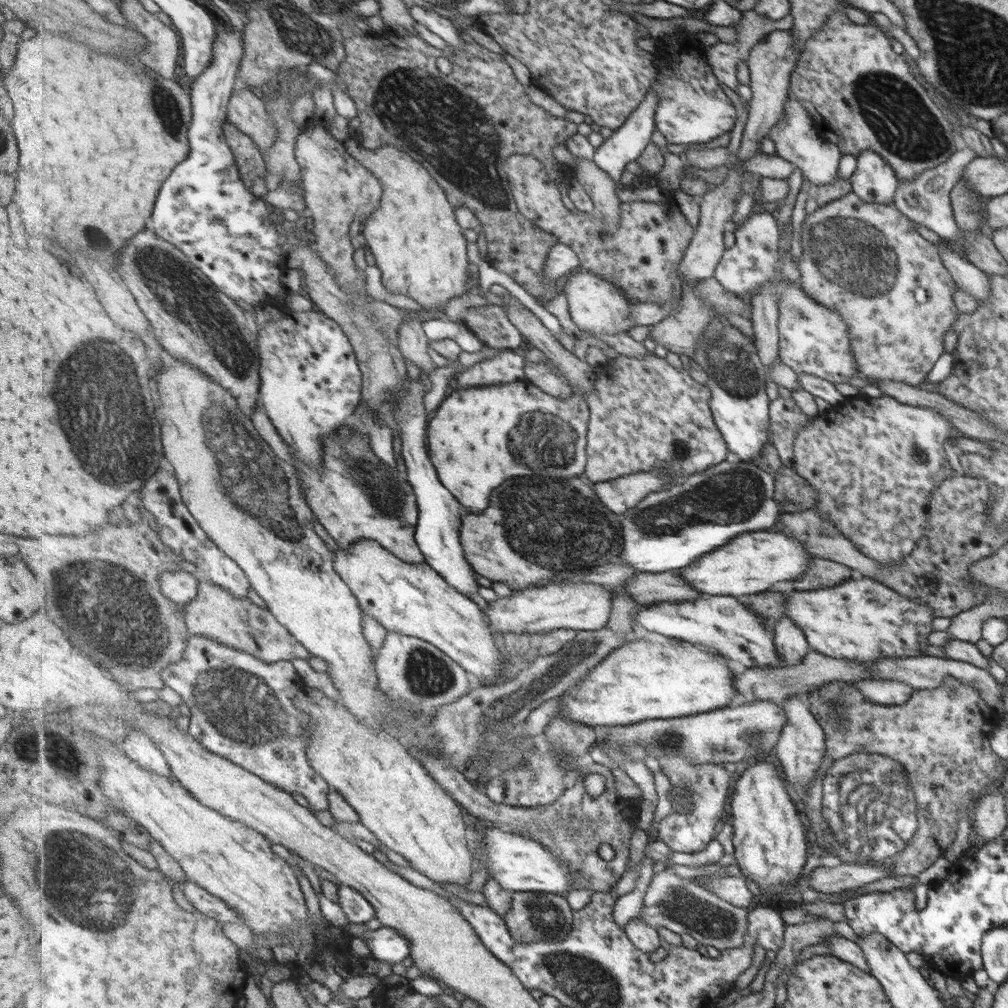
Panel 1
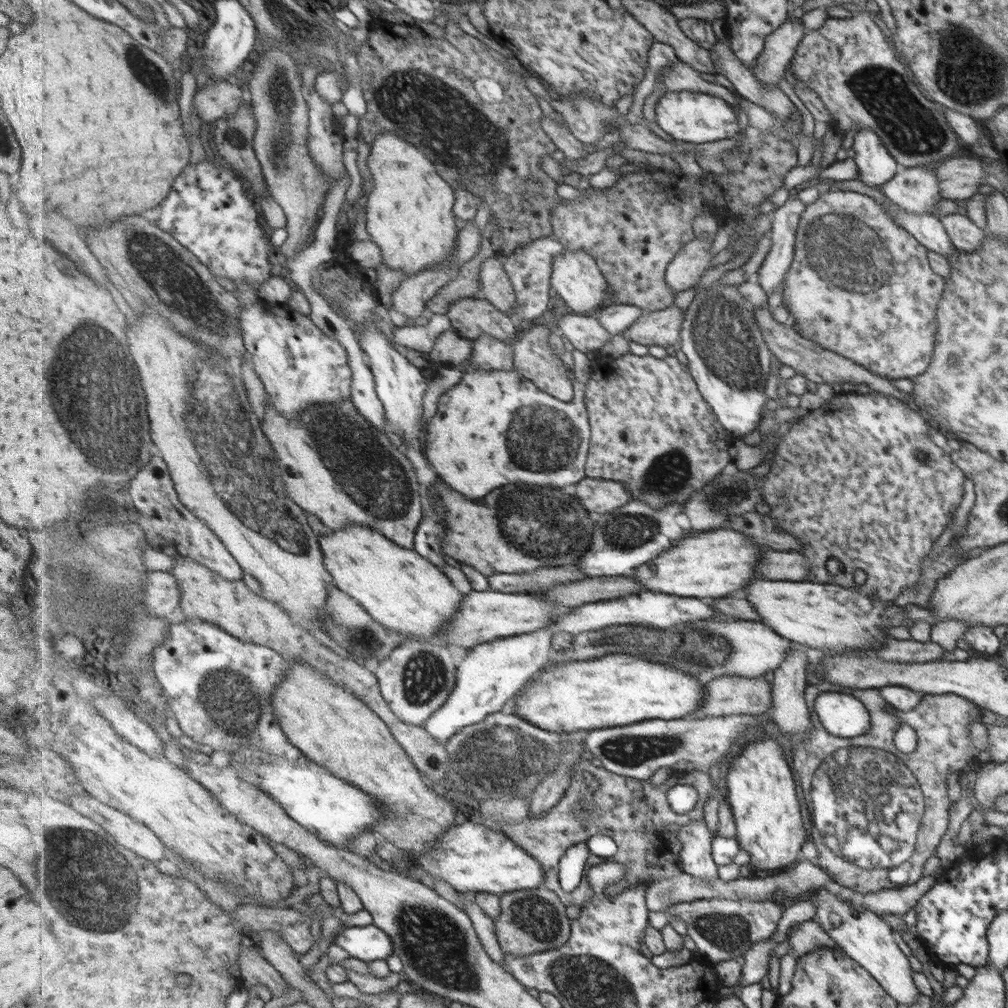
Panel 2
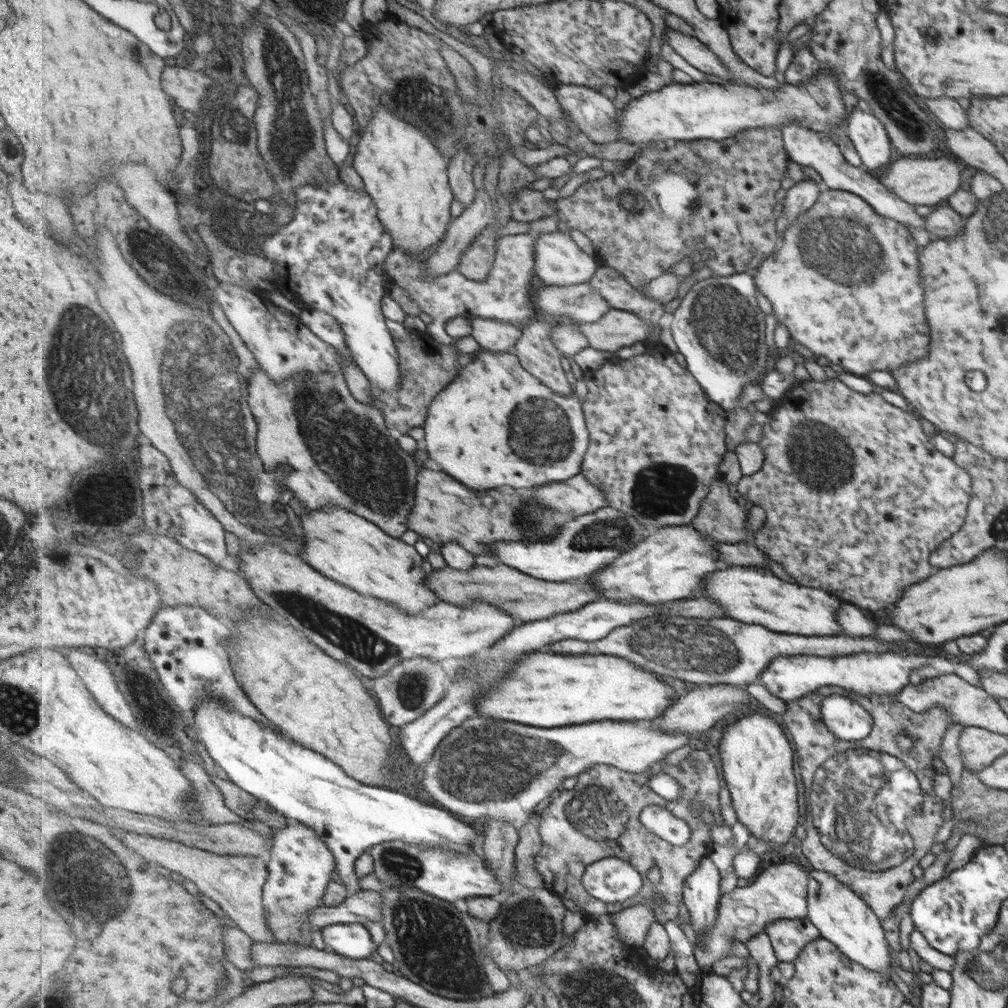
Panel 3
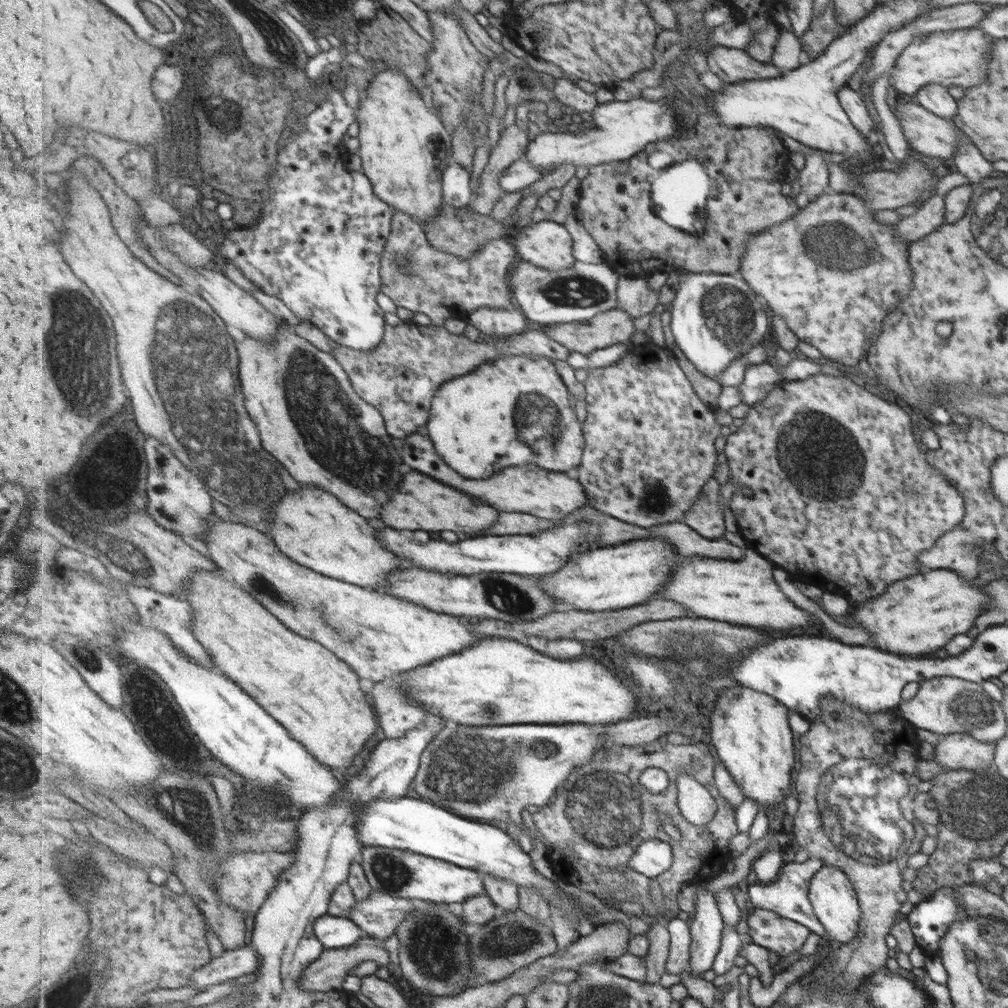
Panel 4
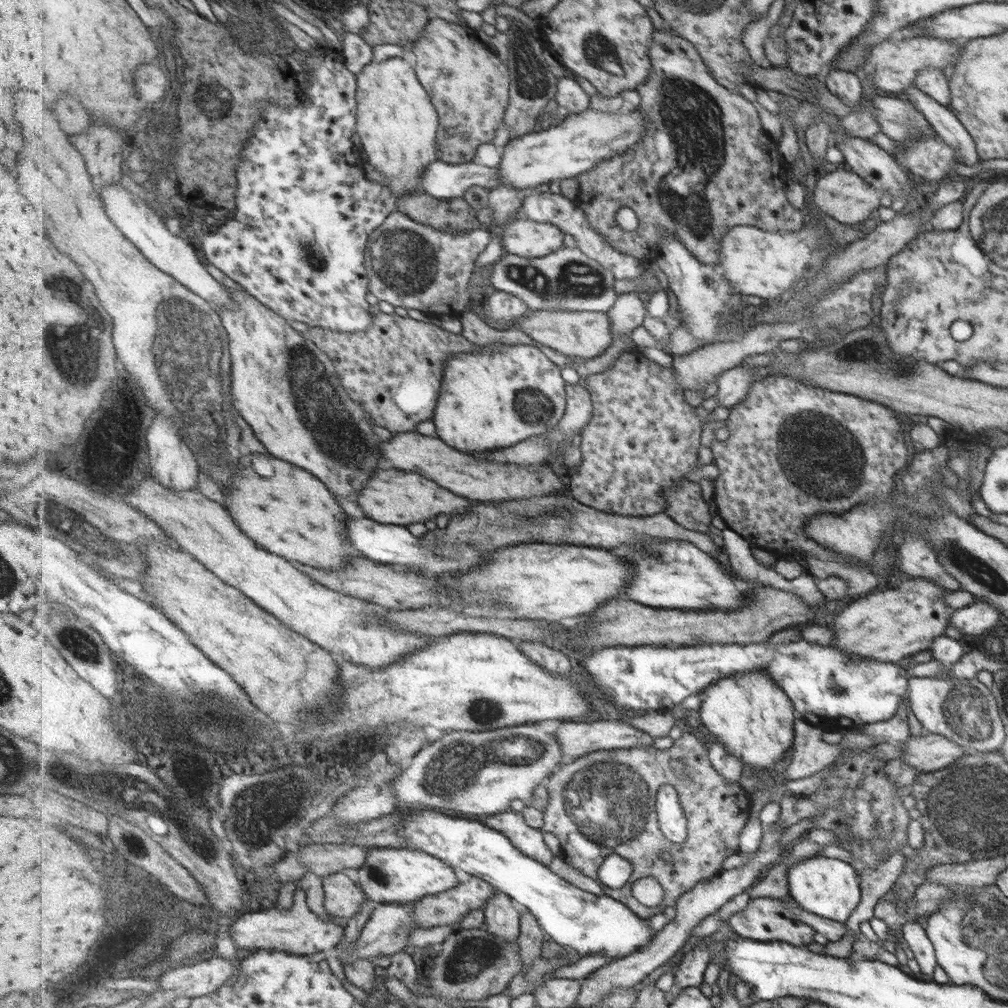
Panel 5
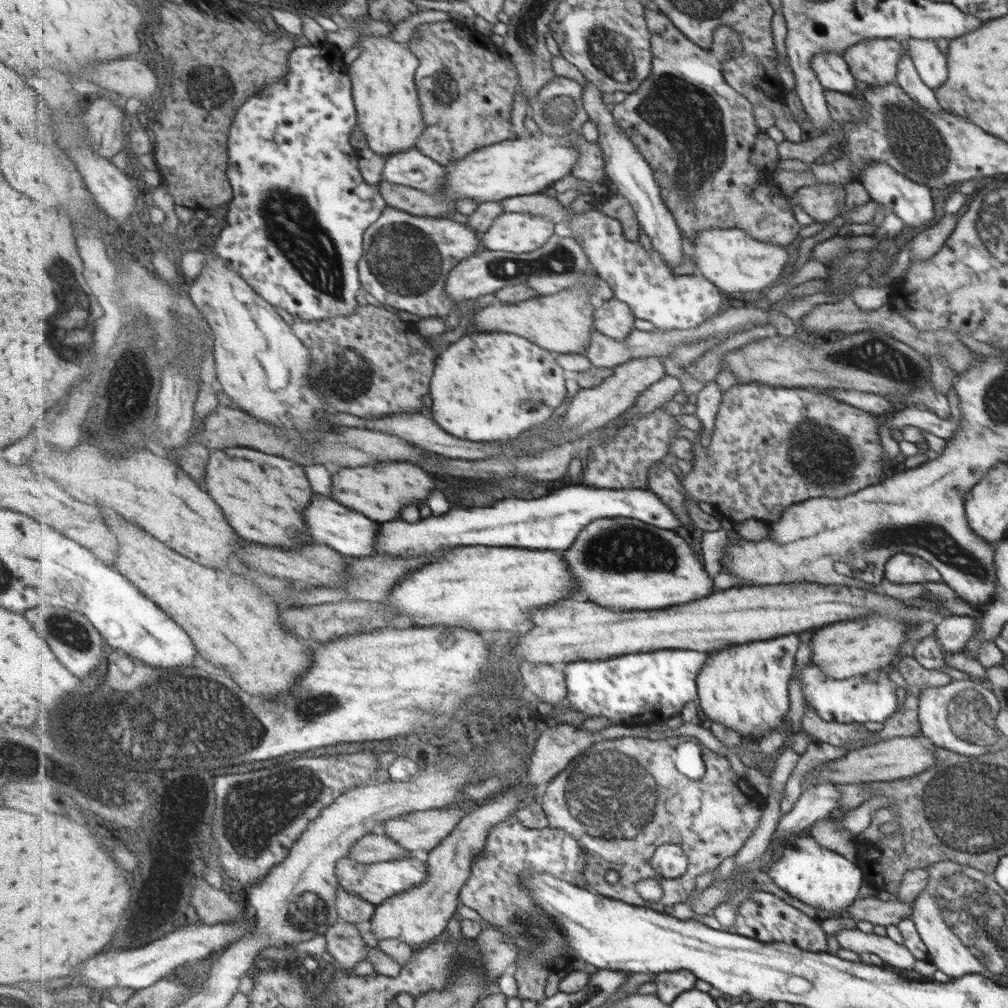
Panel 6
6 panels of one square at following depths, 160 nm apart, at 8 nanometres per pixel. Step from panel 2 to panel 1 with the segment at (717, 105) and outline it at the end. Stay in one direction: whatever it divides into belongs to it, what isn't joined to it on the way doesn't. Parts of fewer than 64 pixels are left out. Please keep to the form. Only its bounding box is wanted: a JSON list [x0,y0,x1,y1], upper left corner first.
[650,40,735,144]

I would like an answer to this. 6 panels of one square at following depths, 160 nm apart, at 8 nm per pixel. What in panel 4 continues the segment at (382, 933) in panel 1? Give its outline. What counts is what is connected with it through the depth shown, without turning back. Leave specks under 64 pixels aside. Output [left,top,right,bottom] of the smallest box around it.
[314,916,367,949]

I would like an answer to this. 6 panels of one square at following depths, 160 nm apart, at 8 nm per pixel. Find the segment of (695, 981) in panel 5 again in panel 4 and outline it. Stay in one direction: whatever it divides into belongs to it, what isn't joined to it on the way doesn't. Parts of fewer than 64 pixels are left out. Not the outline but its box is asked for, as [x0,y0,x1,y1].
[691,890,724,974]

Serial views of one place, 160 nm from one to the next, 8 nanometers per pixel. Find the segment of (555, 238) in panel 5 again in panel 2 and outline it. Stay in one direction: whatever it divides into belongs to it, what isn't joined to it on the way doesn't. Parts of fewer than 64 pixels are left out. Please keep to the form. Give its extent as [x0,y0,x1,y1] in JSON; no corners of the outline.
[552,249,611,315]

